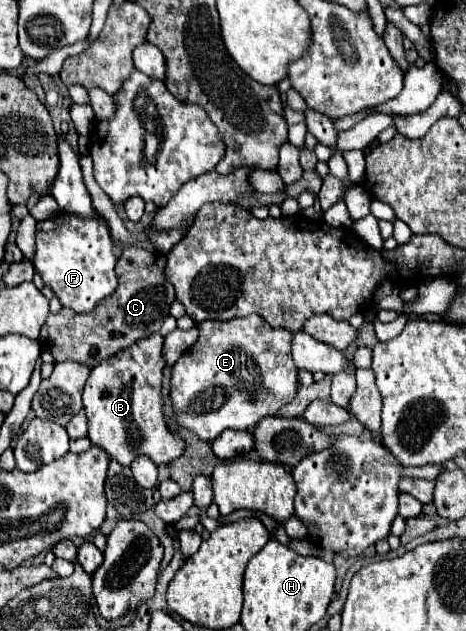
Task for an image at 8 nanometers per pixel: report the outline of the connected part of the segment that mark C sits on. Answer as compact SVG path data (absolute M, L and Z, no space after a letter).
M125 249L115 271L119 277L117 291L103 299L91 313L75 313L67 307L55 315L49 313L39 335L41 349L51 351L57 361L79 361L87 367L95 367L109 355L161 329L175 301L173 285L165 279L165 257L157 257L157 253L145 249Z

